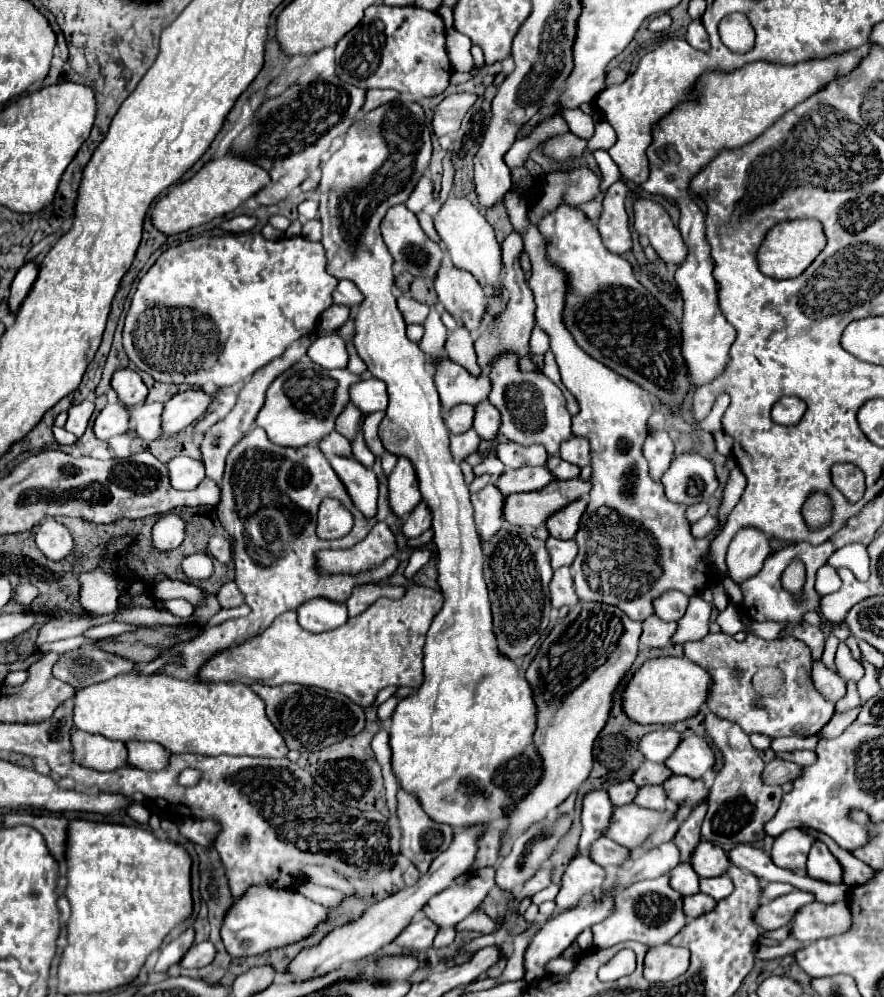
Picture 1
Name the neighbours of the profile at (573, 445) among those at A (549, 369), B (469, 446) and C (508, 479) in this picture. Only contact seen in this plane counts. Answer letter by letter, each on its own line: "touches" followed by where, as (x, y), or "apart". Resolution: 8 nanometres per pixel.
A: apart
B: apart
C: apart

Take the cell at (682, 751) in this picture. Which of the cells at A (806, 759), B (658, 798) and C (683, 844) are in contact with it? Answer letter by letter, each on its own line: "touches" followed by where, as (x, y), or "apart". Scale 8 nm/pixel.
A: apart
B: apart
C: apart

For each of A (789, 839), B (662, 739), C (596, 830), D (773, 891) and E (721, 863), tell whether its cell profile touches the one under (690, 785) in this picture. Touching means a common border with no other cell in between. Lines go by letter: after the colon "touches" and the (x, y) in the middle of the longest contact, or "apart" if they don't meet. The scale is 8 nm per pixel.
A: apart
B: apart
C: apart
D: apart
E: apart

